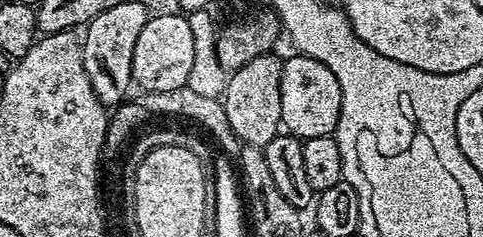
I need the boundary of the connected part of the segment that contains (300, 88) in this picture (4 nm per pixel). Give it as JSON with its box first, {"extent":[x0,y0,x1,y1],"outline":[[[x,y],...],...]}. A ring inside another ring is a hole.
{"extent":[281,52,343,139],"outline":[[[296,52],[290,53],[290,58],[287,57],[282,61],[281,67],[283,68],[283,76],[281,77],[281,95],[283,96],[283,112],[281,113],[282,127],[288,133],[292,134],[294,138],[306,139],[314,138],[315,136],[330,136],[336,131],[339,124],[339,112],[343,104],[343,96],[339,92],[339,80],[335,80],[335,72],[331,72],[331,68],[327,68],[327,64],[319,64],[319,60],[311,60],[311,56],[306,54],[298,54]]]}

